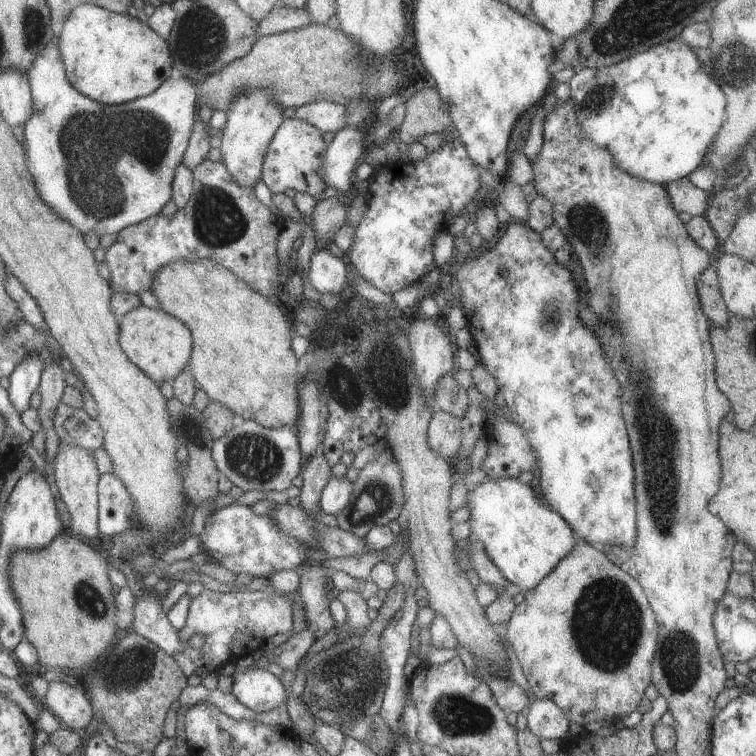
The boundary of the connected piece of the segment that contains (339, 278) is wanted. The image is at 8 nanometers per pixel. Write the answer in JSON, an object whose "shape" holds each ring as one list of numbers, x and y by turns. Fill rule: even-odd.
{"shape":[[316,248,312,265,305,276,312,288,321,295,333,294,340,297,344,285,350,281,347,261,333,256,327,248]]}

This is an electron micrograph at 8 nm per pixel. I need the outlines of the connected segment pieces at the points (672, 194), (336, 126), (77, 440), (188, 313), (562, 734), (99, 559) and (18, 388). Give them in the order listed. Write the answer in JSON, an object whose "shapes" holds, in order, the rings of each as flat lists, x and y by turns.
{"shapes":[[[687,177,670,182,665,189,676,213,686,212,692,217,703,217,707,212,711,194,693,186]],[[316,101,296,108,297,120,312,124,322,133,338,133,345,126,344,106,331,101]],[[61,403,53,422,63,444,92,451,103,447,102,428,84,409,76,409]],[[212,260,179,261,164,266,153,279,156,298,167,314,184,322,192,332,194,347,189,369,196,386,213,402,228,408,245,421,253,421,268,429,284,426,296,430,299,422,299,385,305,375,301,360,291,348,293,325,282,314,279,305,257,294,232,272]],[[535,699,528,710,528,727,540,739,566,740,570,737,570,722,554,702]],[[68,530,62,532,57,538,54,538,54,540,52,540,52,542,50,542,44,549,38,551,17,551,12,556,11,570,9,571,10,584,23,613,25,636,37,651,39,663,43,667,43,670,60,668,64,672,70,672,71,674,76,675,88,672,90,666,96,664,96,662,116,643,116,632,118,632,116,623,117,611,113,583,109,578,110,566,108,559,104,559,98,552,96,552,96,550,93,550,86,541,70,534]],[[29,353,9,377,9,400,20,416,30,408,31,396,39,391,43,371,44,364,39,354]]]}

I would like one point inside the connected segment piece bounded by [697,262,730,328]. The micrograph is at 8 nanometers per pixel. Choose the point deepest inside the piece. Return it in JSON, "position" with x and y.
{"position":[711,298]}

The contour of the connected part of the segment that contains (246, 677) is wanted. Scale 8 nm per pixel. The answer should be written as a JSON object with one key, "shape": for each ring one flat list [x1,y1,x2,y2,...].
{"shape":[[266,668,237,670,231,694,255,713,270,712,287,700,286,688,280,677,274,676]]}

